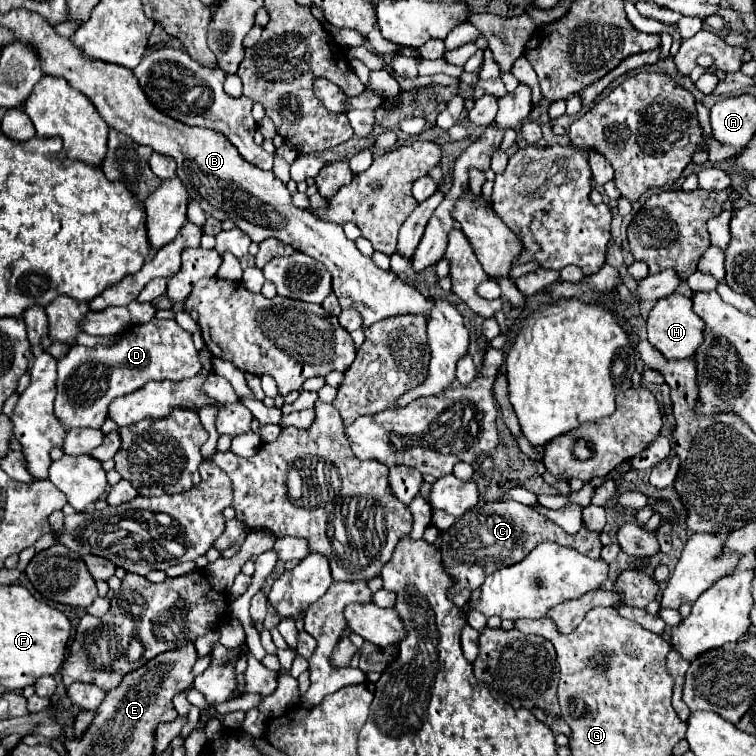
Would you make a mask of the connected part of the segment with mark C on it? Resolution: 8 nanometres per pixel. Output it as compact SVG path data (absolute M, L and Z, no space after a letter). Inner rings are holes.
M515 500L483 502L477 508L471 508L469 512L459 516L449 530L439 530L437 548L441 550L441 562L445 572L455 580L455 584L447 590L449 600L459 608L465 608L471 598L471 590L481 588L485 576L489 576L497 568L523 560L541 542L557 542L561 546L575 548L579 554L585 554L589 558L599 558L601 554L599 534L581 528L577 534L571 536L549 518Z

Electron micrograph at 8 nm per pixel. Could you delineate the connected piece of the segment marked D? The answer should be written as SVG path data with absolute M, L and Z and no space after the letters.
M153 318L147 324L127 328L111 346L71 346L69 352L57 360L57 396L53 410L65 430L99 428L107 418L107 406L113 398L135 392L149 380L181 382L199 372L199 352L193 346L191 334L175 320Z

